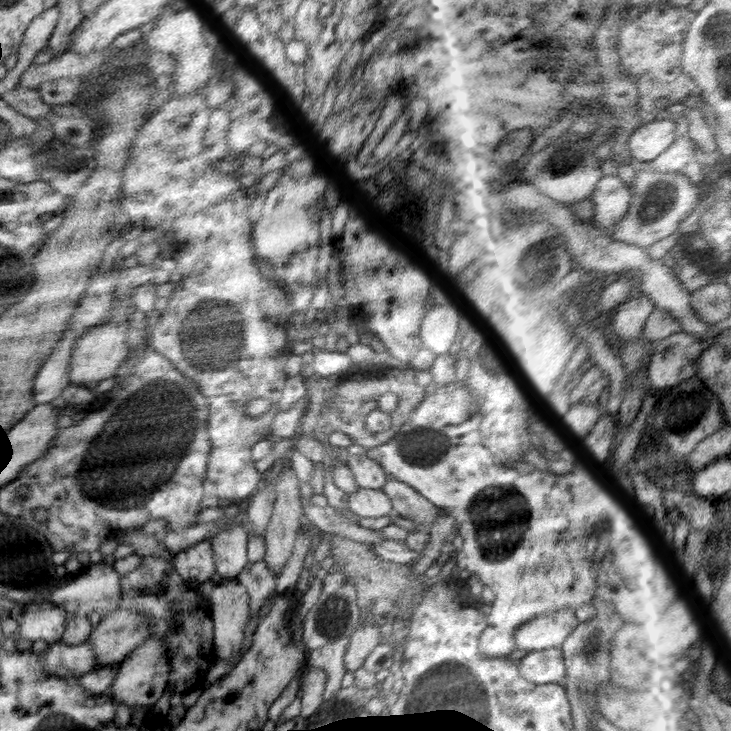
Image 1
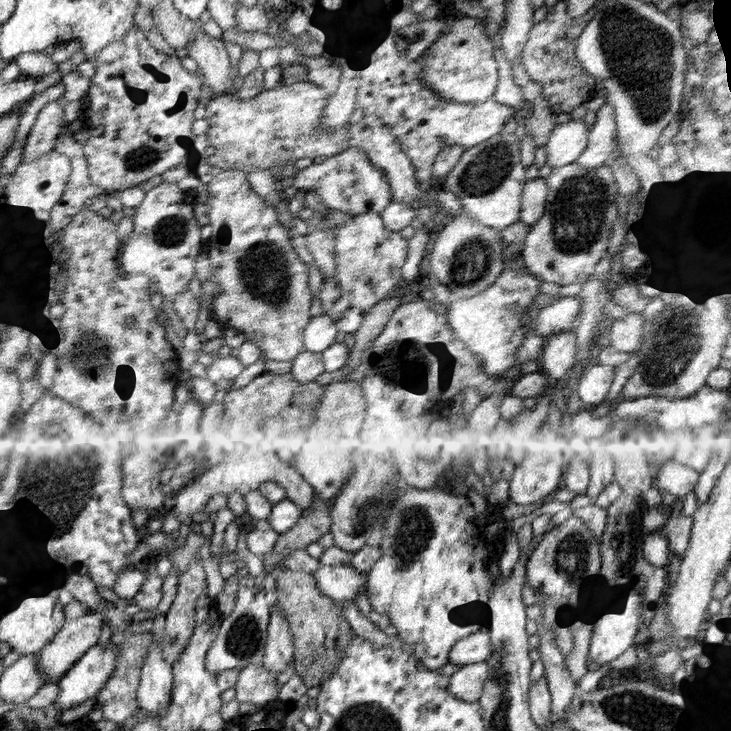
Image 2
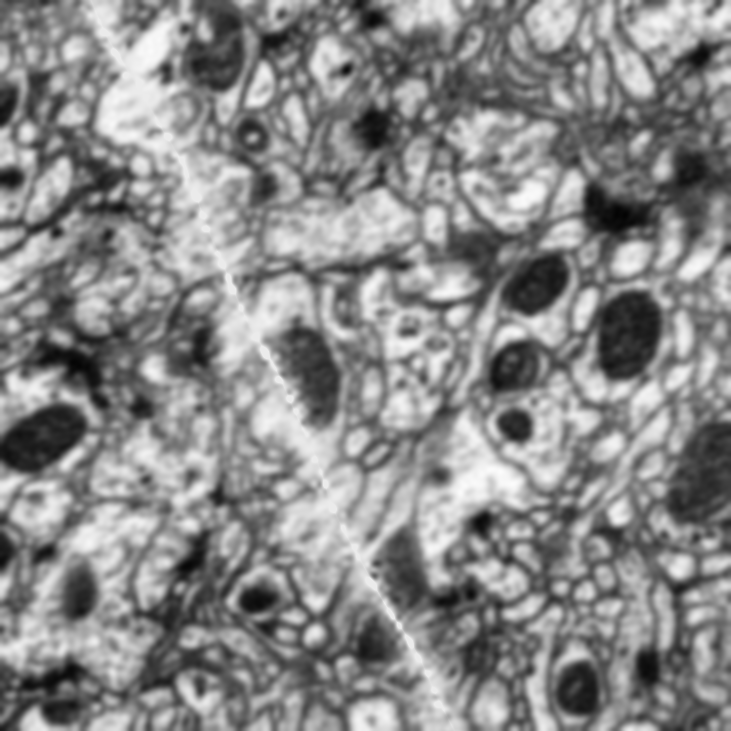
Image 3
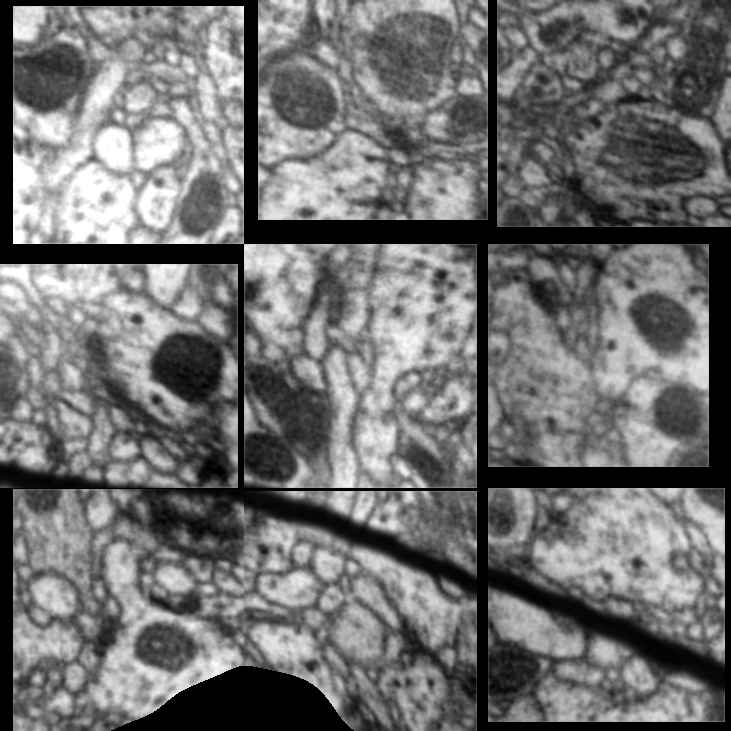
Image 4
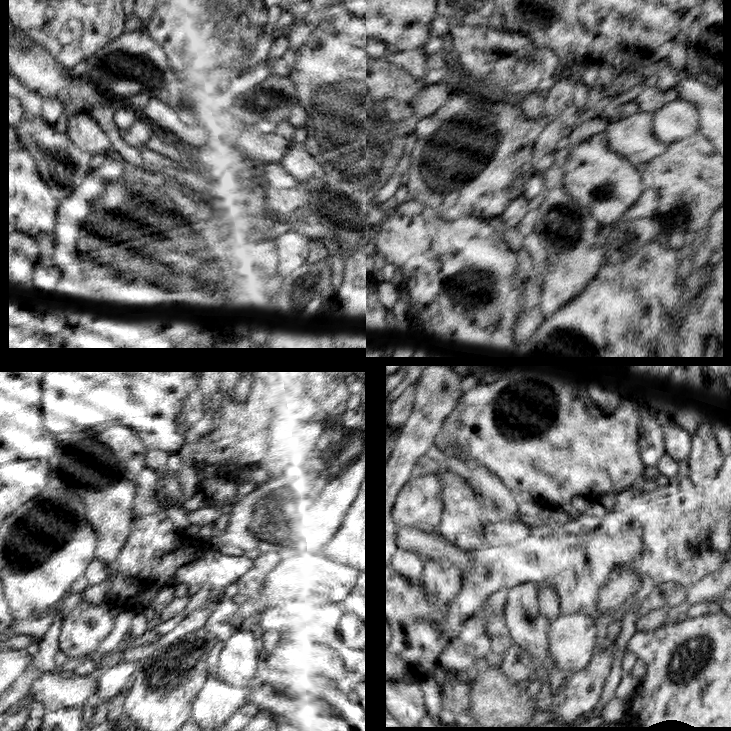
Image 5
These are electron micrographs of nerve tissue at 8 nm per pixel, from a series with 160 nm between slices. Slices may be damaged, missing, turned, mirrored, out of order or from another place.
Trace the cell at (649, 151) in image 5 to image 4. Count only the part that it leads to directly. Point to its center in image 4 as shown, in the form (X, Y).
(154, 143)

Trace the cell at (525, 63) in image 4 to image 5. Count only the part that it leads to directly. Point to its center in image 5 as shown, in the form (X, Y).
(259, 146)

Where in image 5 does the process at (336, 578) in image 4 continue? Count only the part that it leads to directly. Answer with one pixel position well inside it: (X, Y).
(528, 626)

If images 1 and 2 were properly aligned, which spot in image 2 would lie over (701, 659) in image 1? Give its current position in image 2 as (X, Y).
(614, 679)

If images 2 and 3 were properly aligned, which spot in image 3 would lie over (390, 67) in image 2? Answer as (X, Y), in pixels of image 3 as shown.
(448, 176)

